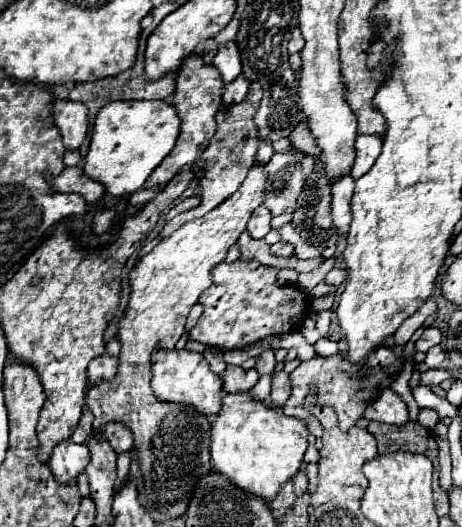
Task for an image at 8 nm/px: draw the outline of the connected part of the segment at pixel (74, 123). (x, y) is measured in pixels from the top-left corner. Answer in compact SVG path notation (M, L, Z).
M57 100L53 108L55 124L61 130L61 138L65 144L65 150L79 150L89 128L87 118L87 106L73 102L73 100Z

